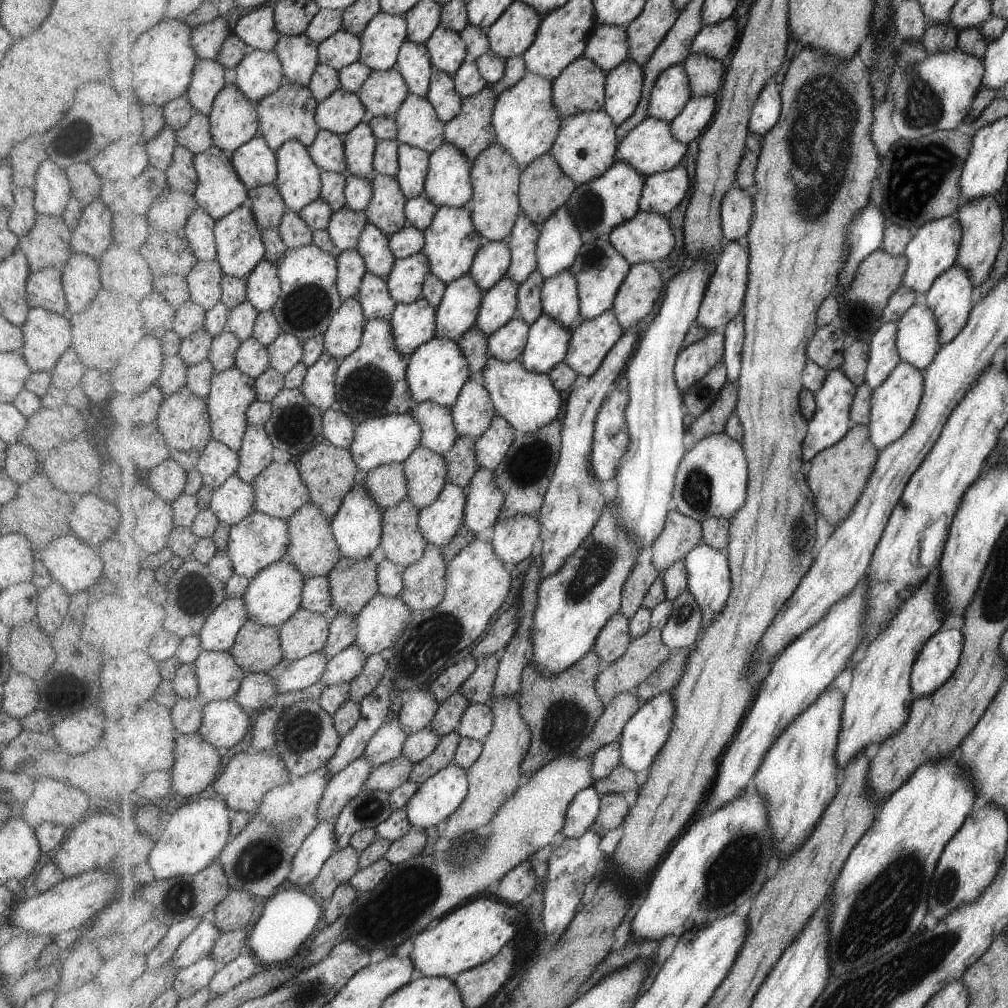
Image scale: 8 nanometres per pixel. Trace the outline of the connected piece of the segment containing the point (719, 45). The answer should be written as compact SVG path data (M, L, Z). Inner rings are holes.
M735 18L714 25L705 25L695 38L692 53L706 54L717 60L725 60L739 42L739 26Z

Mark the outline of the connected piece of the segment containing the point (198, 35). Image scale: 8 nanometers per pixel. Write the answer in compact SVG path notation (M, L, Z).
M224 16L196 26L192 41L200 59L217 61L223 43L232 35L231 26Z

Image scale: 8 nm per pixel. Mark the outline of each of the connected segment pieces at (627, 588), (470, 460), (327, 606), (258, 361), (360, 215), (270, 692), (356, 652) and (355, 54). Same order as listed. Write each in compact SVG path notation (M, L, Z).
M653 562L635 565L624 586L620 612L632 619L643 607L649 589L660 576L661 573L655 568Z
M461 435L455 446L444 454L449 467L448 482L458 484L466 490L481 469L476 457L476 442L472 436Z
M316 576L306 580L302 606L307 610L328 616L330 620L337 616L338 610L332 601L332 590L328 576Z
M251 337L241 343L235 367L257 380L271 368L269 349Z
M345 207L333 213L328 231L335 246L342 253L344 250L358 246L360 236L369 222L365 211L356 211L351 207Z
M251 673L243 679L242 688L235 699L253 716L255 710L271 706L278 700L278 696L278 687L274 683L274 678L267 673Z
M355 643L331 659L321 681L328 686L353 682L364 671L368 658L368 654Z
M347 29L331 35L320 45L321 62L340 71L354 65L362 57L362 38Z

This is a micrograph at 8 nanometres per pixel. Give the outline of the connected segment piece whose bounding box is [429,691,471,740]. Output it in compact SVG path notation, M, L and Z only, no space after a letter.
M457 691L440 704L435 718L430 722L429 729L441 740L451 733L457 733L463 715L470 704L470 700L463 693Z

